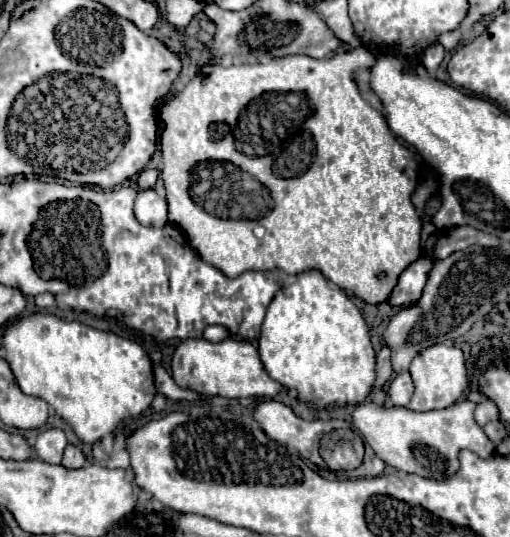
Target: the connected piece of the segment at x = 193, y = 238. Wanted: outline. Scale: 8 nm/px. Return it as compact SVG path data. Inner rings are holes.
M357 47L345 53L335 53L329 59L313 59L307 55L287 55L287 57L277 57L271 59L269 63L255 63L255 65L229 65L223 67L219 61L207 63L201 67L201 73L191 79L183 91L175 93L169 101L161 103L157 107L157 115L163 121L163 131L161 131L161 155L163 155L163 171L161 179L165 183L167 191L167 207L169 207L169 221L179 225L185 235L189 245L201 255L203 261L215 265L217 269L225 271L231 279L241 275L243 271L271 271L271 269L281 269L285 273L297 275L301 271L309 269L321 269L321 273L339 285L345 291L351 291L355 297L367 301L367 303L383 303L391 295L399 275L419 259L421 255L421 227L423 221L411 203L411 195L419 185L419 163L413 153L407 151L405 145L397 141L397 137L391 133L387 119L383 113L373 109L363 97L361 91L355 83L355 71L365 67L371 69L371 63L375 63L375 57L365 49ZM305 141L313 143L313 157L309 157L309 147L305 147ZM275 169L307 169L303 175L285 179ZM259 223L265 227L265 237L257 239L253 235L253 225Z

